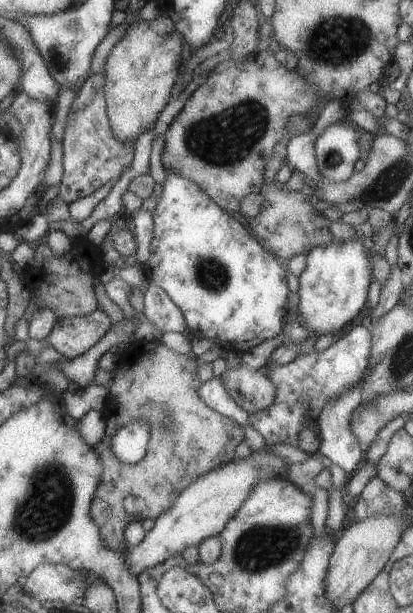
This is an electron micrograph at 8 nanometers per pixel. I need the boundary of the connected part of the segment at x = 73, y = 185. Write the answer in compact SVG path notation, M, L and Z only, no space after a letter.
M103 89L95 92L93 101L84 109L68 117L66 128L62 141L64 174L58 197L69 205L77 199L93 195L102 184L119 177L124 172L123 168L133 161L135 142L124 144L116 140L106 112Z

